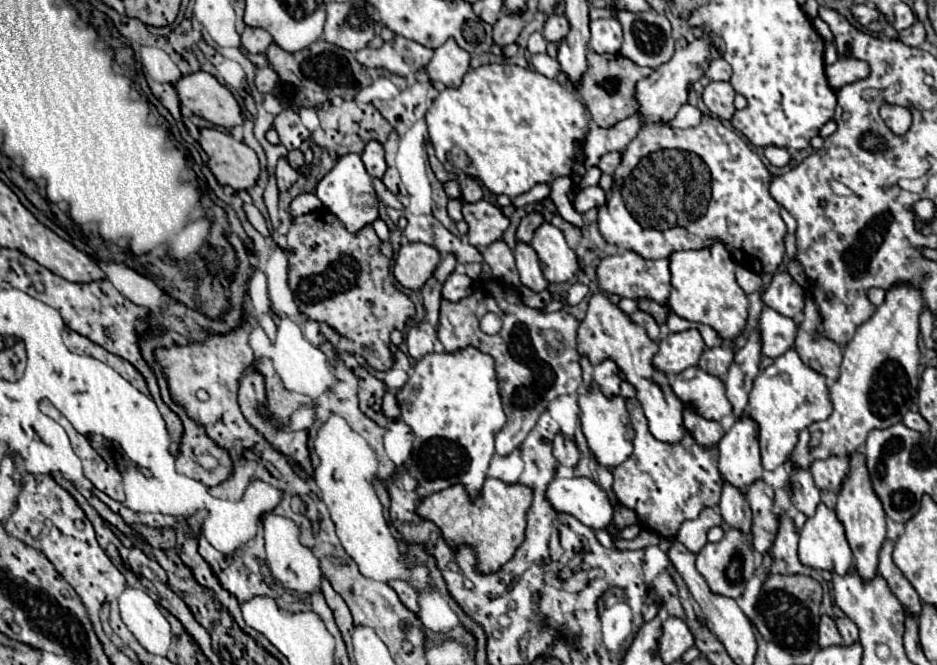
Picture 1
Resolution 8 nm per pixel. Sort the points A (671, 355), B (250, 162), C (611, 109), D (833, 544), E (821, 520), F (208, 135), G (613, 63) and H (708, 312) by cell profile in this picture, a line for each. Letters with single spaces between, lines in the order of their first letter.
A
B F
C G
D E
H

